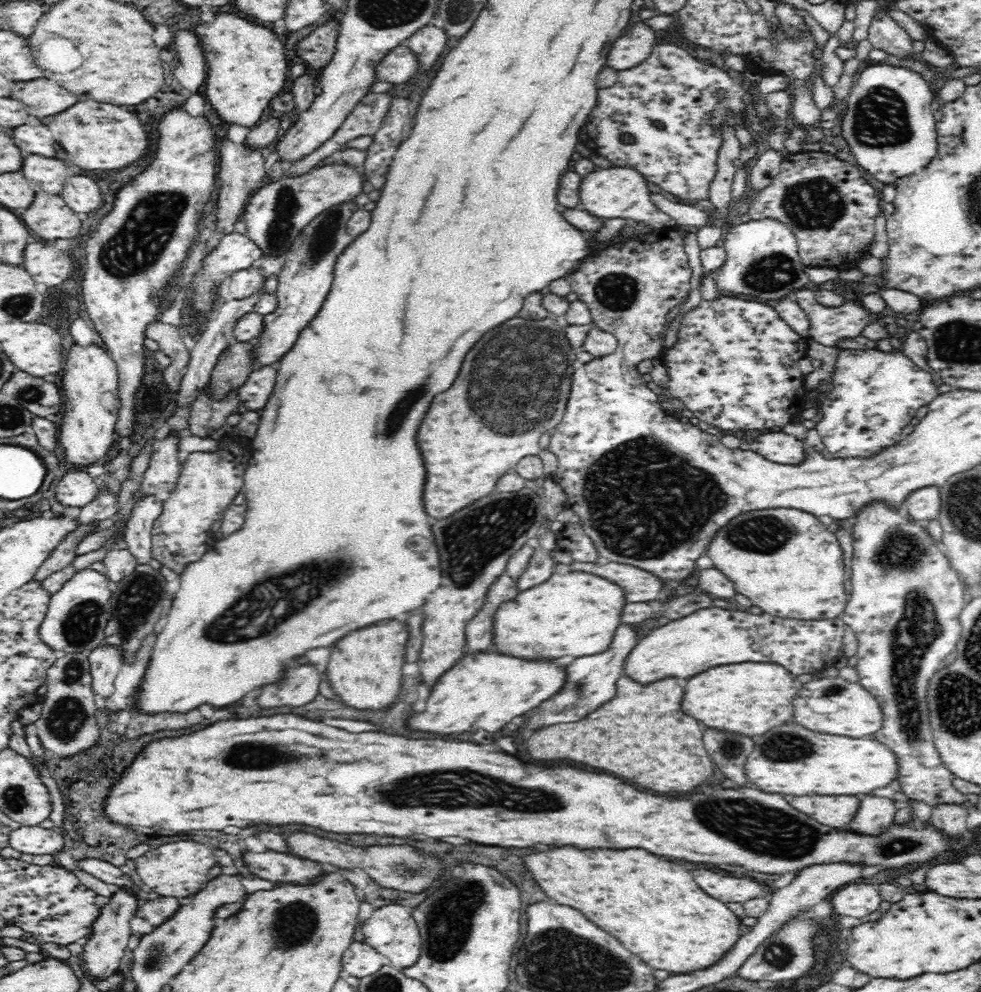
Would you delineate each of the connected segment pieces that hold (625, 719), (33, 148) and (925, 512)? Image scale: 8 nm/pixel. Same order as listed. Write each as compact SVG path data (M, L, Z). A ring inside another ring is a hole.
M625 672L618 680L618 694L596 712L580 722L536 728L524 744L540 762L582 762L660 794L690 792L712 774L712 762L702 746L700 722L682 712L682 698L684 688L678 678L660 678L660 682L644 686Z
M38 124L38 126L18 126L12 130L12 138L16 142L16 146L22 150L24 156L28 154L44 154L44 156L54 156L54 136L48 130L48 126Z
M925 486L913 490L902 502L903 510L915 521L938 518L941 511L939 487Z

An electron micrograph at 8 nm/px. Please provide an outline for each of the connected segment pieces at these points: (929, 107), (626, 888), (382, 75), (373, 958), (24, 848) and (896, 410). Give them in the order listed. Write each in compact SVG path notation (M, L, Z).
M883 61L867 66L860 74L858 74L856 82L852 83L850 92L846 98L846 114L842 118L842 135L846 138L849 148L851 149L851 159L858 167L868 170L876 180L884 182L884 184L892 184L900 177L906 177L907 174L915 173L922 166L930 164L932 157L937 153L938 139L935 125L933 109L938 103L934 96L934 92L930 89L931 83L927 79L926 74L918 73L913 69L906 67L906 64L897 61Z
M552 846L548 850L530 852L522 856L522 860L548 898L580 910L653 969L668 970L675 975L712 966L739 939L739 916L730 912L726 904L702 892L684 866L662 860L648 850L580 850L576 846Z
M400 44L391 48L378 62L373 70L375 82L400 84L407 82L417 71L415 53L409 47Z
M352 941L342 958L342 968L350 975L368 976L378 972L387 961L377 950L364 941Z
M21 826L9 834L9 845L21 853L55 854L64 844L62 835L50 828Z
M839 349L834 365L832 390L821 401L822 418L815 424L828 458L872 458L882 450L902 440L902 430L916 416L918 408L928 406L938 395L936 377L931 371L921 369L904 351L874 349Z

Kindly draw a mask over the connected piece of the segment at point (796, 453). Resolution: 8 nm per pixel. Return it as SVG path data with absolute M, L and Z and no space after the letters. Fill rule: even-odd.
M784 431L756 435L749 443L749 449L780 464L798 464L808 450L805 442Z

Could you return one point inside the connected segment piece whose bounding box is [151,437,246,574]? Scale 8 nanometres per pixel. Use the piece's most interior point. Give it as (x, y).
(208, 482)

